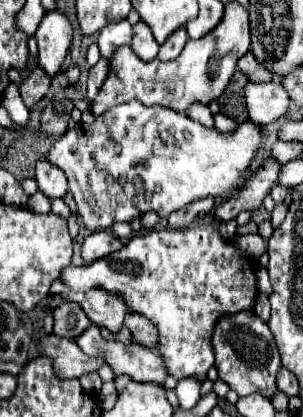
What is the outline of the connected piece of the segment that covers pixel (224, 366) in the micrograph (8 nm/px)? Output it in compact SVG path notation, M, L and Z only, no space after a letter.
M251 311L225 315L213 327L211 345L219 379L225 381L233 391L237 391L239 397L245 397L255 391L265 397L273 395L273 391L277 389L275 373L281 367L281 359L273 343L273 333L269 331L265 321L261 321L255 313L251 315Z

